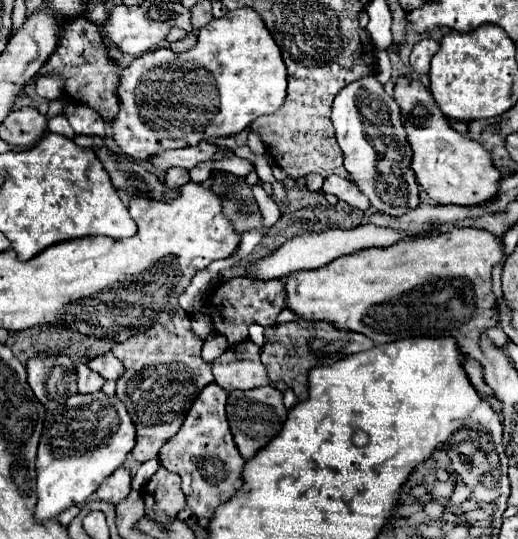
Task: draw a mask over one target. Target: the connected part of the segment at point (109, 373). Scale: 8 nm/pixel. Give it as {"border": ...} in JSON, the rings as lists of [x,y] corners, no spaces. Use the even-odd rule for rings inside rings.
{"border":[[[112,351],[90,359],[86,365],[88,365],[92,371],[100,373],[104,379],[114,379],[114,381],[116,381],[116,379],[120,379],[120,375],[124,373],[124,367],[122,367],[120,359],[114,357]]]}

